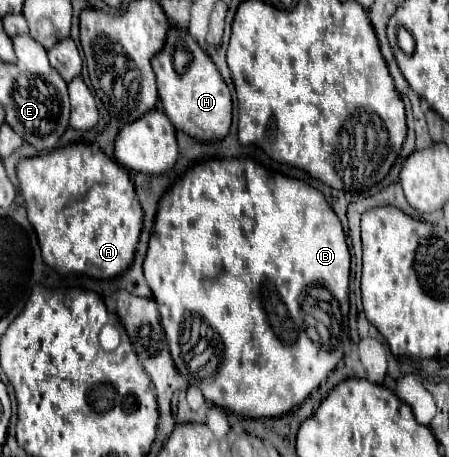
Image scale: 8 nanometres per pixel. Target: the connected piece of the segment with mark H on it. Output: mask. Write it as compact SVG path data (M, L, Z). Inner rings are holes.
M170 25L162 51L152 57L158 95L166 115L178 131L200 141L222 139L232 125L232 95L208 53L194 41L188 29Z

